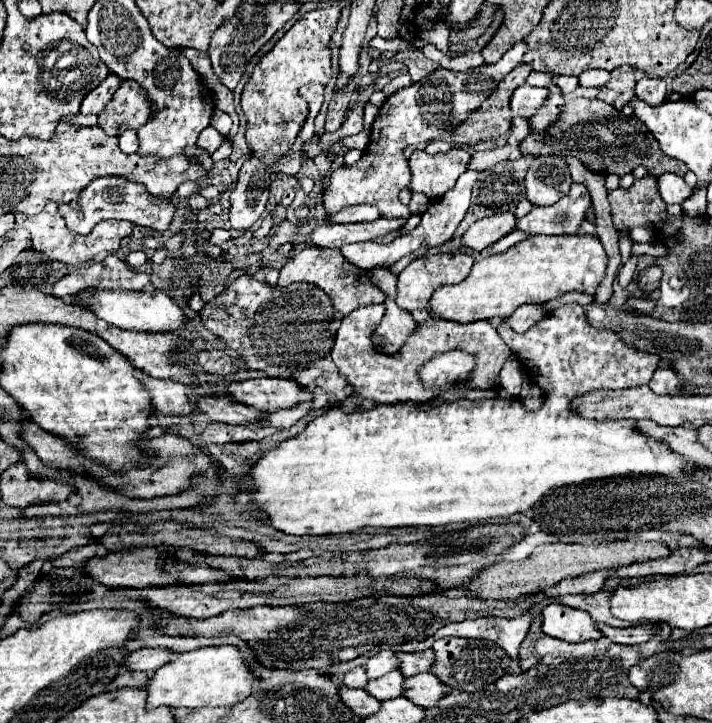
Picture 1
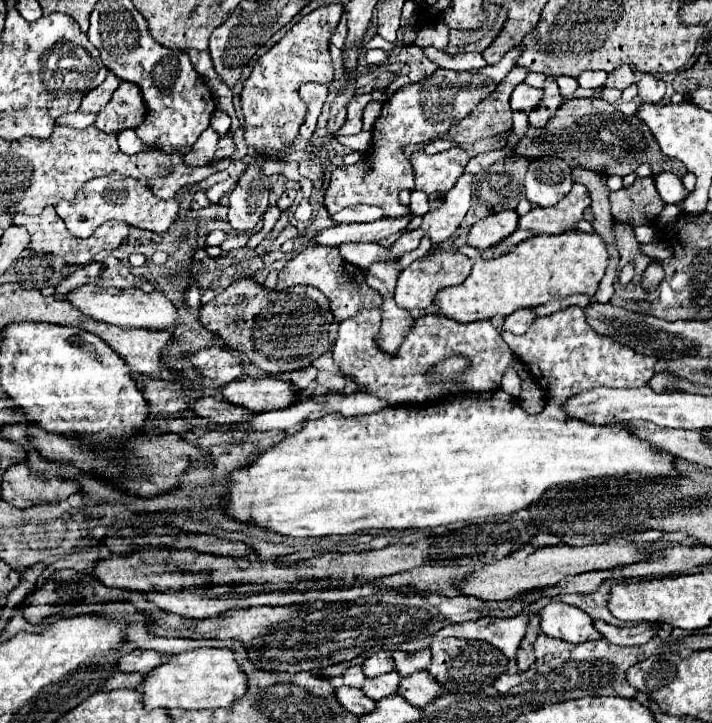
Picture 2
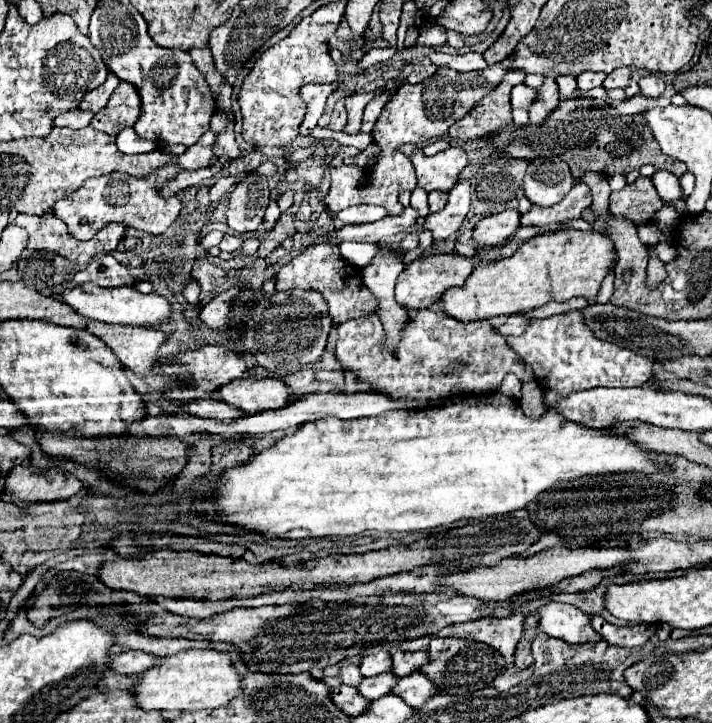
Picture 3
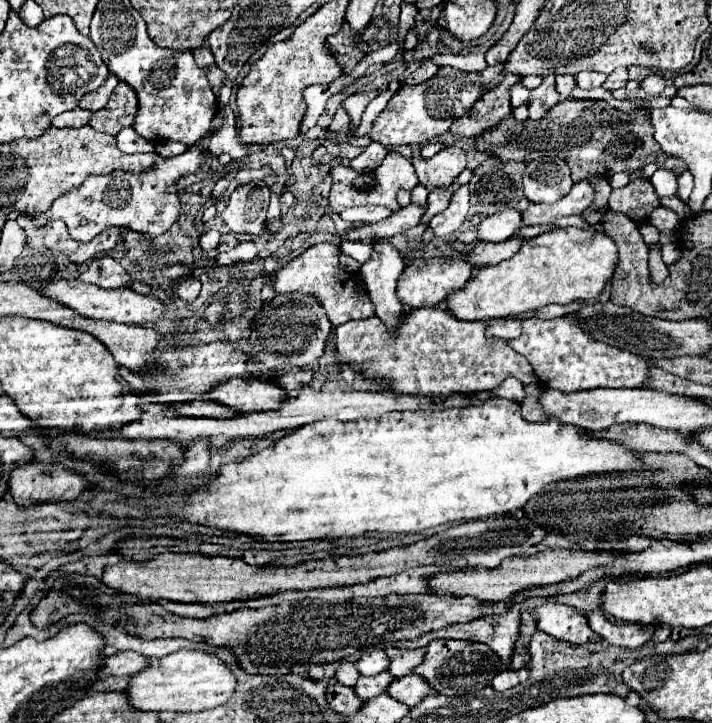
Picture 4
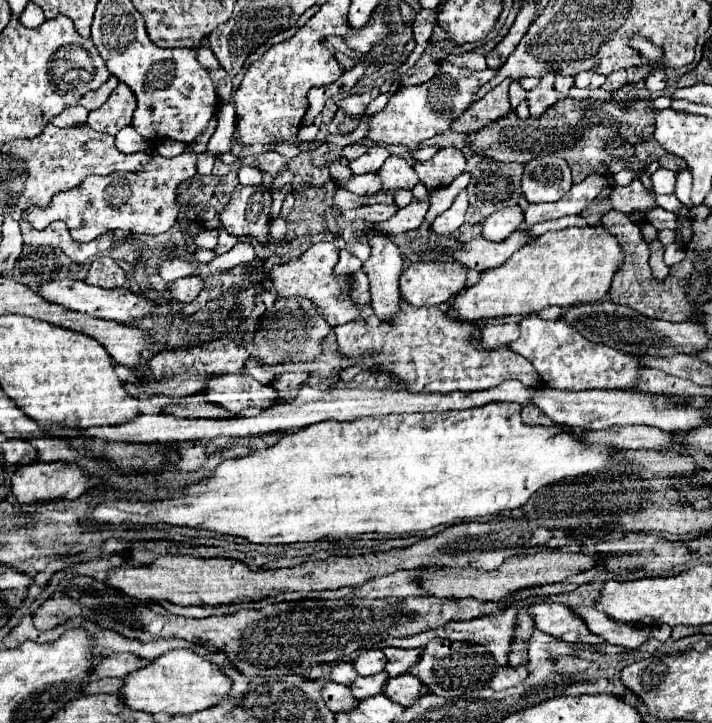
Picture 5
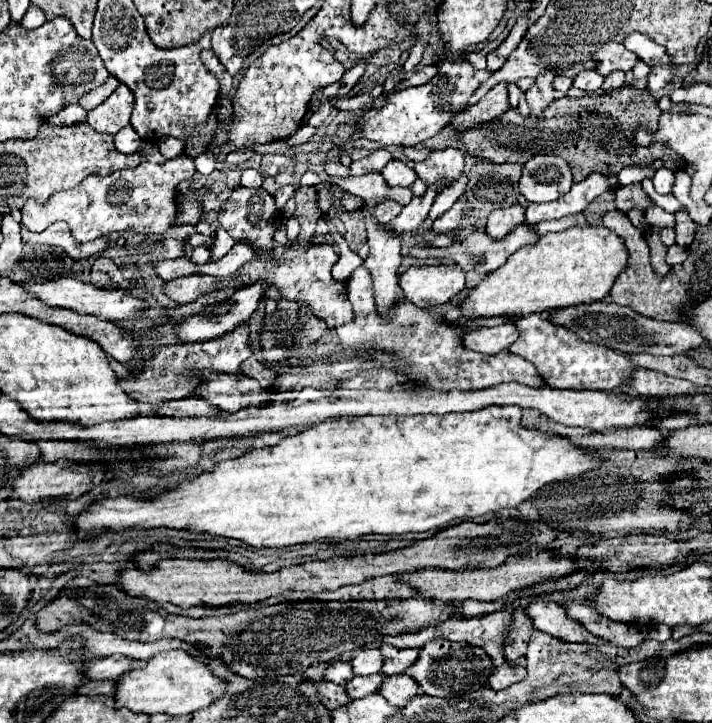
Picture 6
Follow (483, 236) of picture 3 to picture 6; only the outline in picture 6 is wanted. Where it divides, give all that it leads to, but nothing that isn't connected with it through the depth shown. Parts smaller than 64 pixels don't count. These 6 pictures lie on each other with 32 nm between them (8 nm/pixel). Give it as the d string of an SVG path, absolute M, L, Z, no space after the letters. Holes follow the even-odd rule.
M514 204L514 206L504 208L504 210L494 210L488 216L486 232L492 238L500 238L500 236L506 236L520 222L524 222L524 208L520 204Z

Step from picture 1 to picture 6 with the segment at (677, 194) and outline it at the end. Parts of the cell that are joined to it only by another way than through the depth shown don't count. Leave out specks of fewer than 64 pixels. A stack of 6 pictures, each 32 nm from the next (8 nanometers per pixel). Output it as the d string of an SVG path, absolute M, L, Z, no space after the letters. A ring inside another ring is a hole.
M660 168L660 170L656 170L652 182L654 182L654 188L658 194L670 194L672 186L674 186L674 172L668 168Z

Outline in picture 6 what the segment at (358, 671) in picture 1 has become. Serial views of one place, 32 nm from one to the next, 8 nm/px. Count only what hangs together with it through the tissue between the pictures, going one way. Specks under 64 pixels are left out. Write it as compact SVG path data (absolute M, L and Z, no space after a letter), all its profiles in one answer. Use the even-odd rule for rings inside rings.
M332 662L326 670L324 670L324 680L330 680L334 684L348 684L348 680L352 680L354 672L352 668L348 668L348 662Z

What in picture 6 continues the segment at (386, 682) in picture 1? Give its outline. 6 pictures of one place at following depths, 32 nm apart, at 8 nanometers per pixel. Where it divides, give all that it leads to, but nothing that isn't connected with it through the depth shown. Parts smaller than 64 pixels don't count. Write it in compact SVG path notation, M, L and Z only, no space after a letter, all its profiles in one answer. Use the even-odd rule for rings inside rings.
M372 674L372 676L354 676L348 684L346 684L346 694L350 698L360 698L360 696L368 696L378 692L380 688L380 680L384 674Z

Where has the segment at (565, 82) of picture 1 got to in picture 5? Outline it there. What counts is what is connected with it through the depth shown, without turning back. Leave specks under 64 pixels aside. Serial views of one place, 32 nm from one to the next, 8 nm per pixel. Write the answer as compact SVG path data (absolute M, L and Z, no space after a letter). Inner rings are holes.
M556 74L554 87L562 94L561 98L568 97L569 91L573 86L574 78L572 76L563 76L561 74Z

